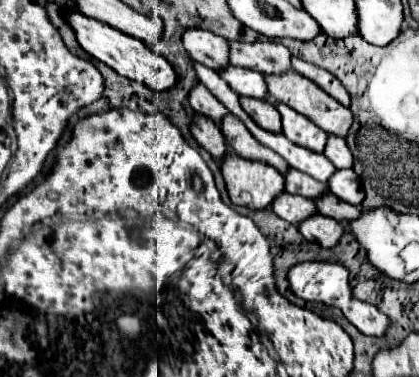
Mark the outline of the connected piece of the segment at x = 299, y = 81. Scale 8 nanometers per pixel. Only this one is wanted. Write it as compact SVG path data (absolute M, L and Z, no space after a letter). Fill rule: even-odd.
M289 71L287 75L265 75L265 81L269 85L269 95L279 101L285 103L287 107L295 109L297 113L305 115L307 119L311 119L317 127L321 127L325 133L329 135L339 135L339 137L347 137L351 125L353 125L353 113L349 107L343 107L341 103L337 103L333 97L329 97L323 89L319 89L313 81L305 79L303 75L299 75L297 71Z

